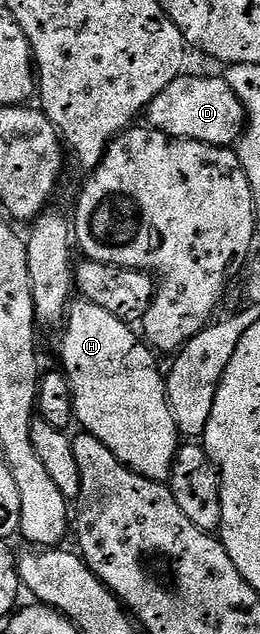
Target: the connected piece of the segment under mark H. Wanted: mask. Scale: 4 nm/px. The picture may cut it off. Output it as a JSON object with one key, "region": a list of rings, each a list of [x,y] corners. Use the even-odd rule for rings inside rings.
{"region":[[[86,301],[72,302],[63,329],[59,359],[71,384],[74,422],[80,423],[86,434],[97,437],[130,471],[167,483],[181,434],[167,399],[164,372],[159,372],[152,348],[131,332],[132,324],[122,323],[109,309]]]}

